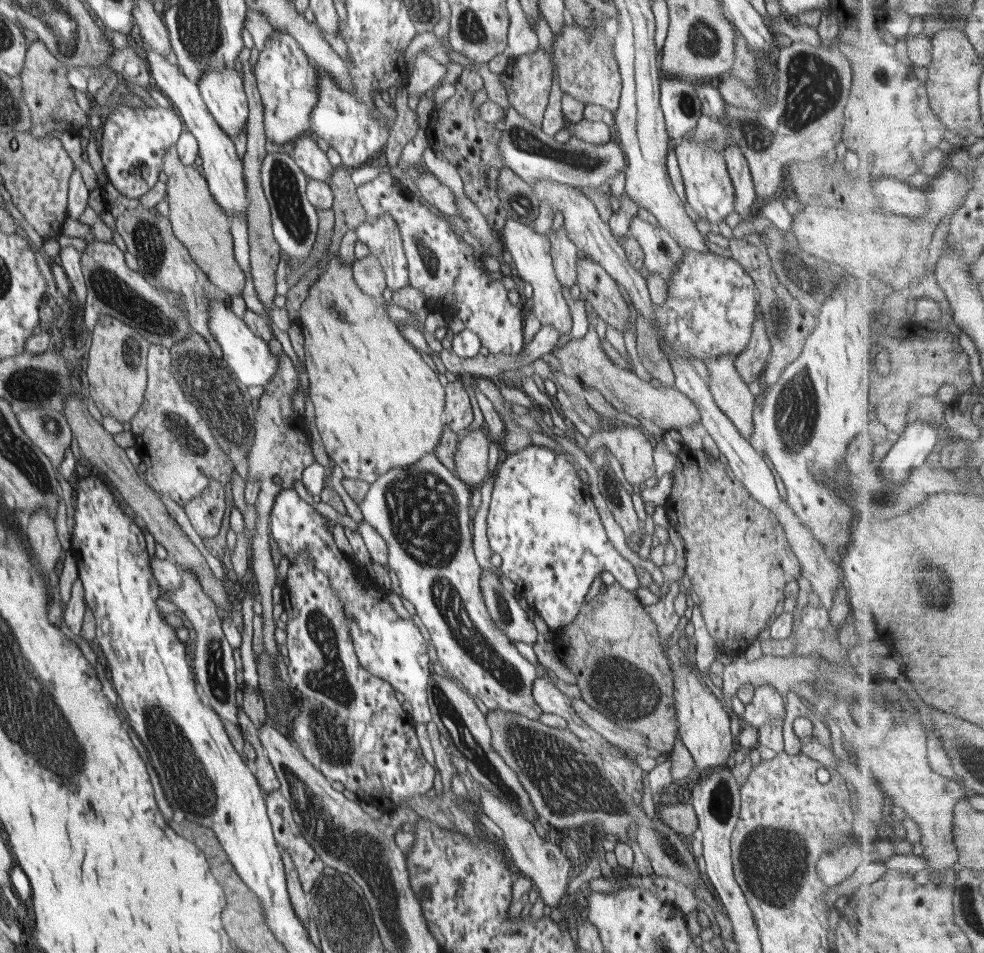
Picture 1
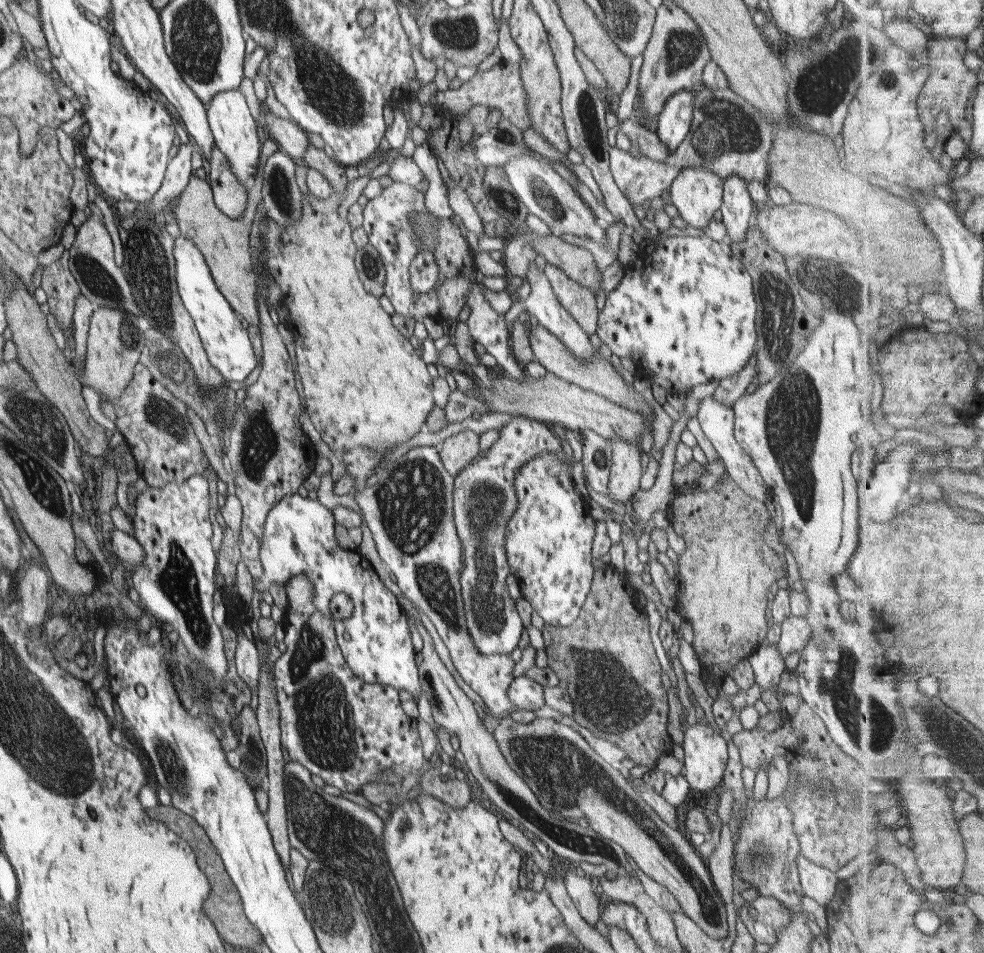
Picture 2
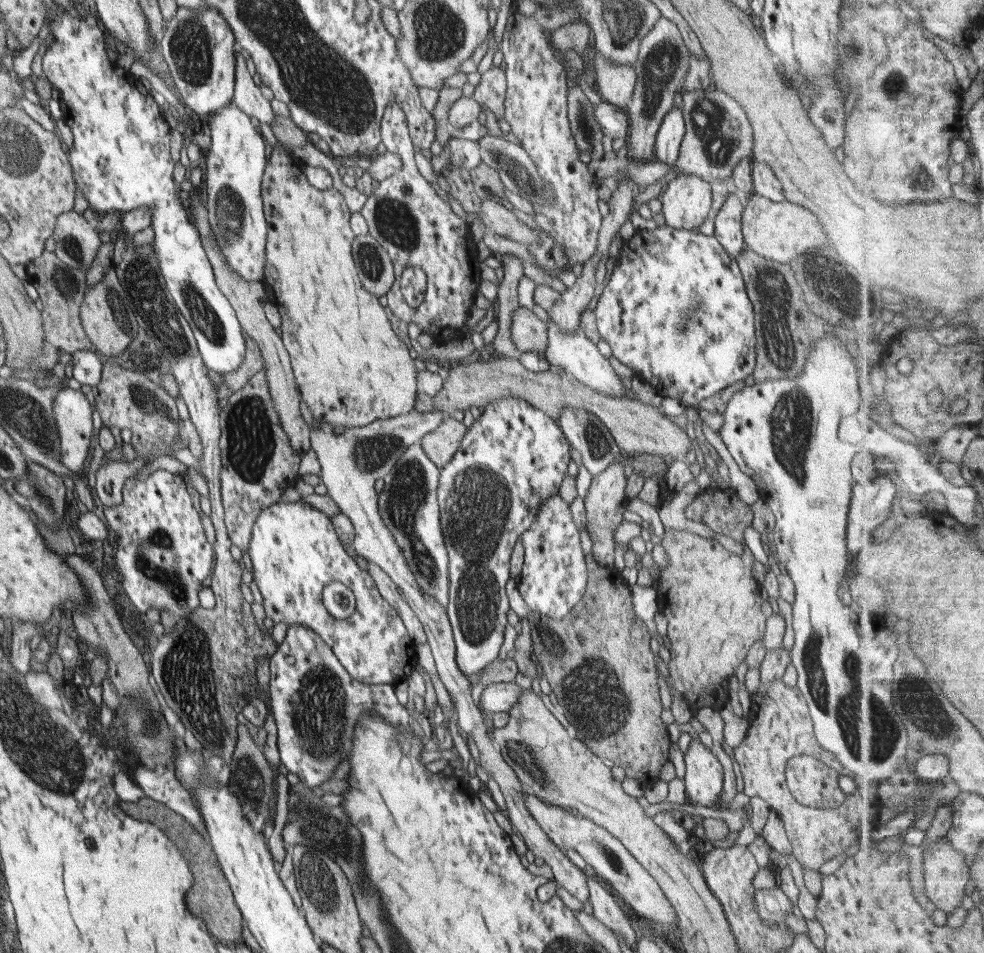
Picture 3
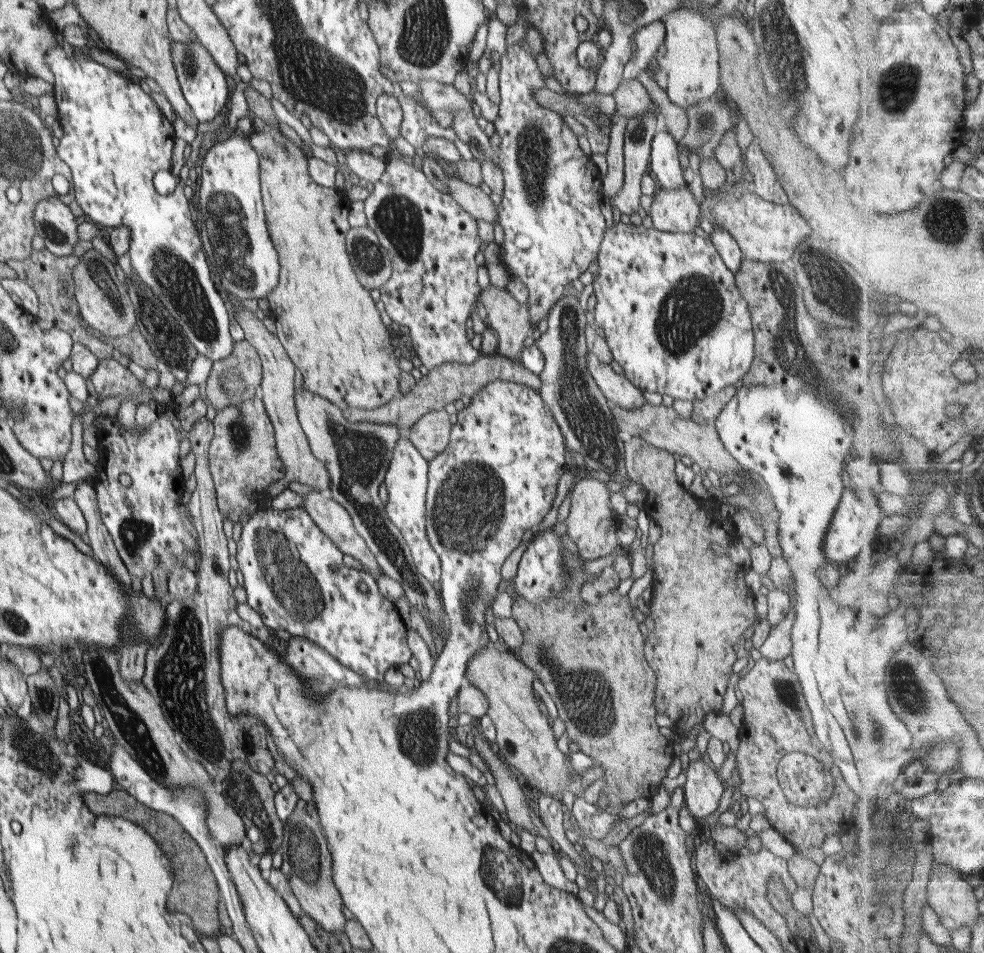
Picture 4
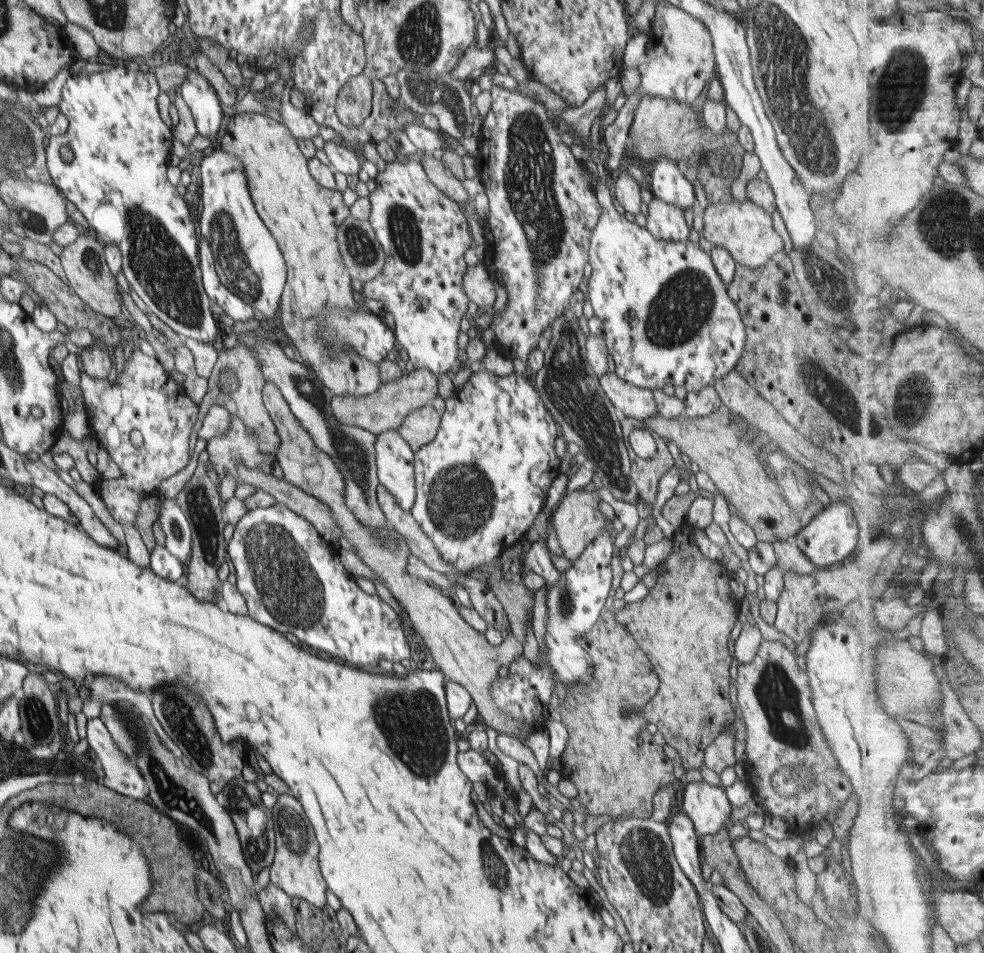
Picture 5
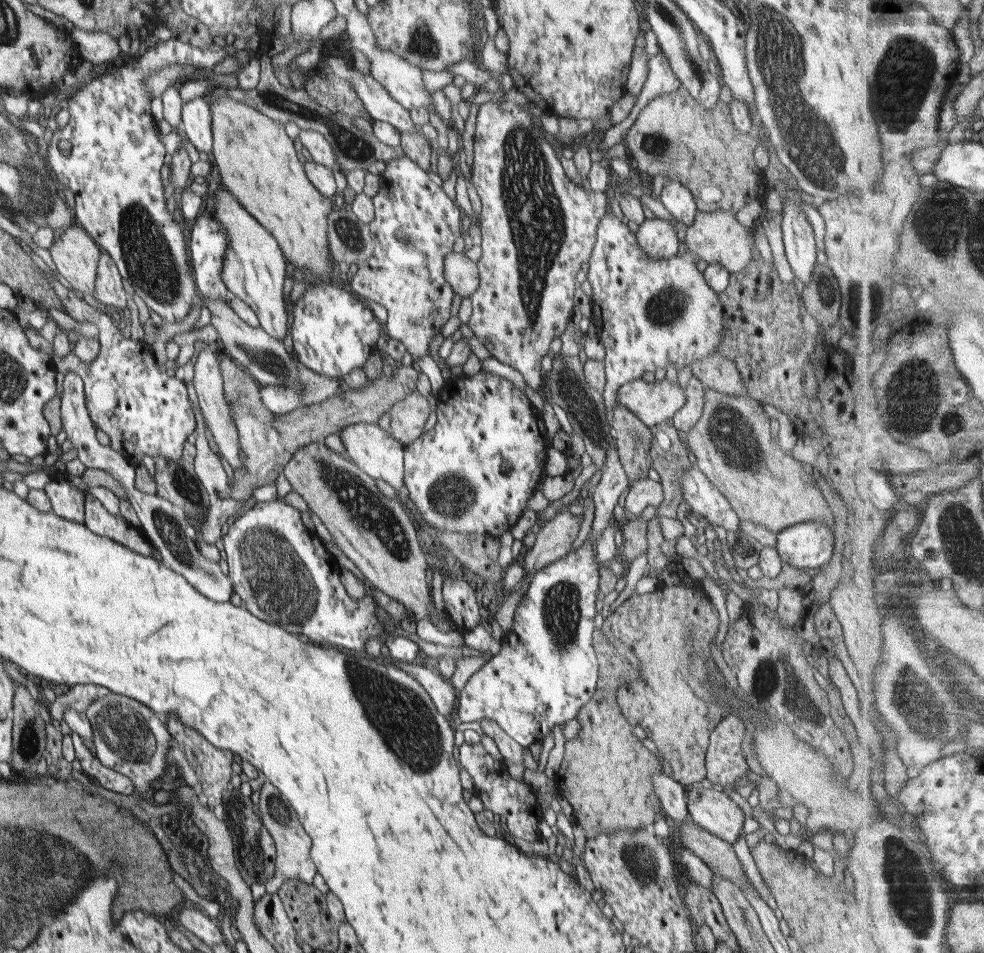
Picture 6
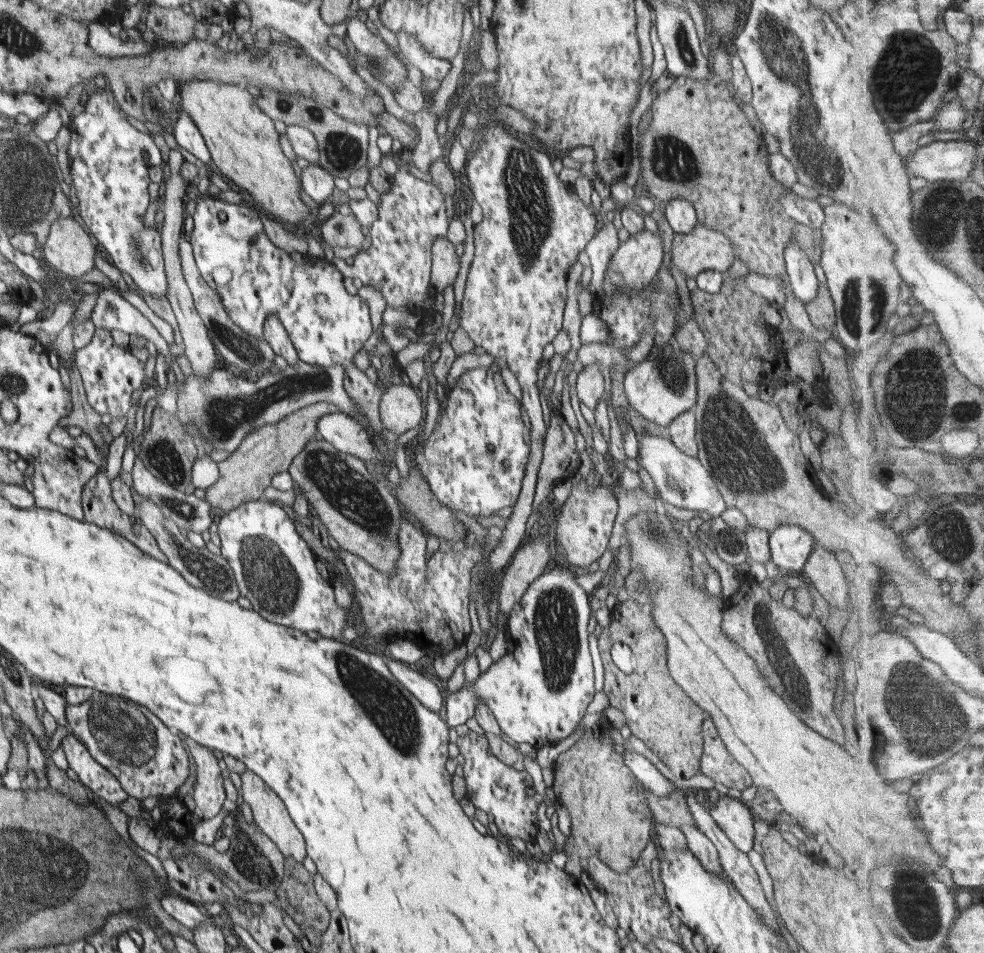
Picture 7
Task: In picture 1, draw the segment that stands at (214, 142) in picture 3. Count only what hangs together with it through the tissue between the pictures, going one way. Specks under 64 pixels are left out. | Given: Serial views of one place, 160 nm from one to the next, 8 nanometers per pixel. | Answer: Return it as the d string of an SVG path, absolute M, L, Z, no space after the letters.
M210 69L197 83L208 111L234 140L246 128L249 113L243 79L238 71Z

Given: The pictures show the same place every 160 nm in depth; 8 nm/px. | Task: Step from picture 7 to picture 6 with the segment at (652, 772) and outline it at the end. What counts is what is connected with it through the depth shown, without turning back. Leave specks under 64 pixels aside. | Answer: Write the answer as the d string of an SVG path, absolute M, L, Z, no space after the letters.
M655 774L653 776L655 793L661 802L663 815L672 822L683 822L689 815L687 809L688 787L676 782L672 776Z

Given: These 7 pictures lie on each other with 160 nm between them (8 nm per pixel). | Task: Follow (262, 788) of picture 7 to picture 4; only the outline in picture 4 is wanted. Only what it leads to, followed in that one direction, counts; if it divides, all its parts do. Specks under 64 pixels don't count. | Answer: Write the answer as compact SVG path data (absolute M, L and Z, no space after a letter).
M299 799L293 813L283 824L281 869L288 877L290 888L299 900L301 910L306 912L308 917L312 917L322 929L338 933L338 930L344 931L347 919L342 914L344 903L332 876L331 850L318 820L306 813L306 803L304 799Z

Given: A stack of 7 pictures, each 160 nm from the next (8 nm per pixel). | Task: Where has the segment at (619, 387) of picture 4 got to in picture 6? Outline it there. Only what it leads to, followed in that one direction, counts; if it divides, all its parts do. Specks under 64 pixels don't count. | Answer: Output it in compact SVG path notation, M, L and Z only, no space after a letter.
M632 380L618 387L617 404L633 412L646 427L665 424L686 402L686 393L678 383L663 381L648 383Z

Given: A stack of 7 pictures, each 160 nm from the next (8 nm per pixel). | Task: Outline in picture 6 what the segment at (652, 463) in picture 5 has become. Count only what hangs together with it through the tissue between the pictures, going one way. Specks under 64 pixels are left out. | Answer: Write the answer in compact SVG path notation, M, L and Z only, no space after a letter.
M621 404L612 408L611 426L618 457L629 483L648 478L648 471L652 468L650 443L653 438L650 429Z

